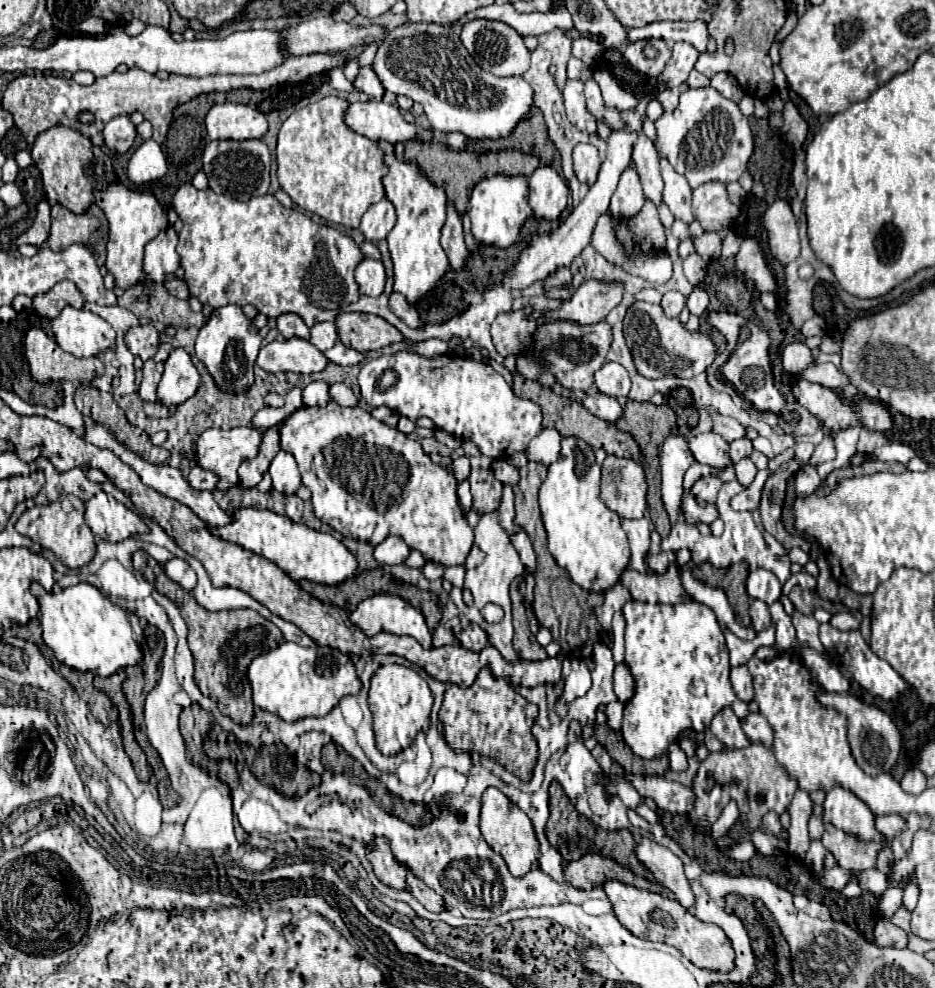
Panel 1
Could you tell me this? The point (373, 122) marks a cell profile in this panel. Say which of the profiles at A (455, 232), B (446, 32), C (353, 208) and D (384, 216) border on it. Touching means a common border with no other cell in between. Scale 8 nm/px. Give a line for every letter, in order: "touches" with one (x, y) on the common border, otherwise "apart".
A: apart
B: touches (433, 131)
C: touches (352, 130)
D: apart

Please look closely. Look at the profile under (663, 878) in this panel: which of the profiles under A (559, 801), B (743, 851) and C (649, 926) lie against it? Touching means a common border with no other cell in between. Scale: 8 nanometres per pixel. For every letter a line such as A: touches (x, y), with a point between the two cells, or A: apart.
A: touches (640, 861)
B: apart
C: touches (681, 905)

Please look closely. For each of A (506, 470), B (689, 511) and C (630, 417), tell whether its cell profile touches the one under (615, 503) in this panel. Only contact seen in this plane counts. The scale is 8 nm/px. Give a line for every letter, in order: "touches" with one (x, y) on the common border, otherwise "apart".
A: apart
B: apart
C: touches (647, 486)

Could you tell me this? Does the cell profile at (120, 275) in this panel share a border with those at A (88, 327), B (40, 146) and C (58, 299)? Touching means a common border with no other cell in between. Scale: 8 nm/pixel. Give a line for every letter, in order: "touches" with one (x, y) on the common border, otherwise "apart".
A: apart
B: touches (100, 188)
C: apart

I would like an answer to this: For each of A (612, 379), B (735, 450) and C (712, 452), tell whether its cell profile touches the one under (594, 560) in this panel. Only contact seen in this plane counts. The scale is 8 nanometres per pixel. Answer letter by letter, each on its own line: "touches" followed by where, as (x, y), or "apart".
A: apart
B: apart
C: apart

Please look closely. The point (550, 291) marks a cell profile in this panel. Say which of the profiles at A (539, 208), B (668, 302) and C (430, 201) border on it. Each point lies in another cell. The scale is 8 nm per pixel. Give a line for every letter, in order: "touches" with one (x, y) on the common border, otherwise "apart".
A: apart
B: apart
C: apart

